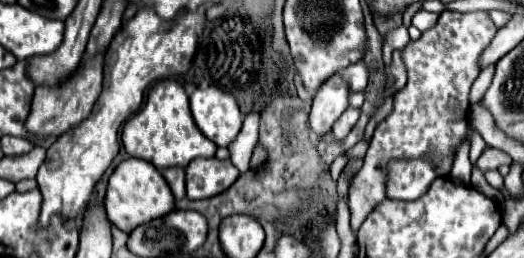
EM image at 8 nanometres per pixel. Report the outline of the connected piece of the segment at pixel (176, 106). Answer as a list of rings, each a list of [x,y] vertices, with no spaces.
[[[163,79],[151,87],[145,107],[125,123],[121,141],[131,157],[145,159],[153,163],[159,171],[167,167],[187,167],[191,159],[215,157],[217,151],[217,145],[201,135],[201,131],[195,127],[189,109],[189,97],[183,85],[173,79]]]

